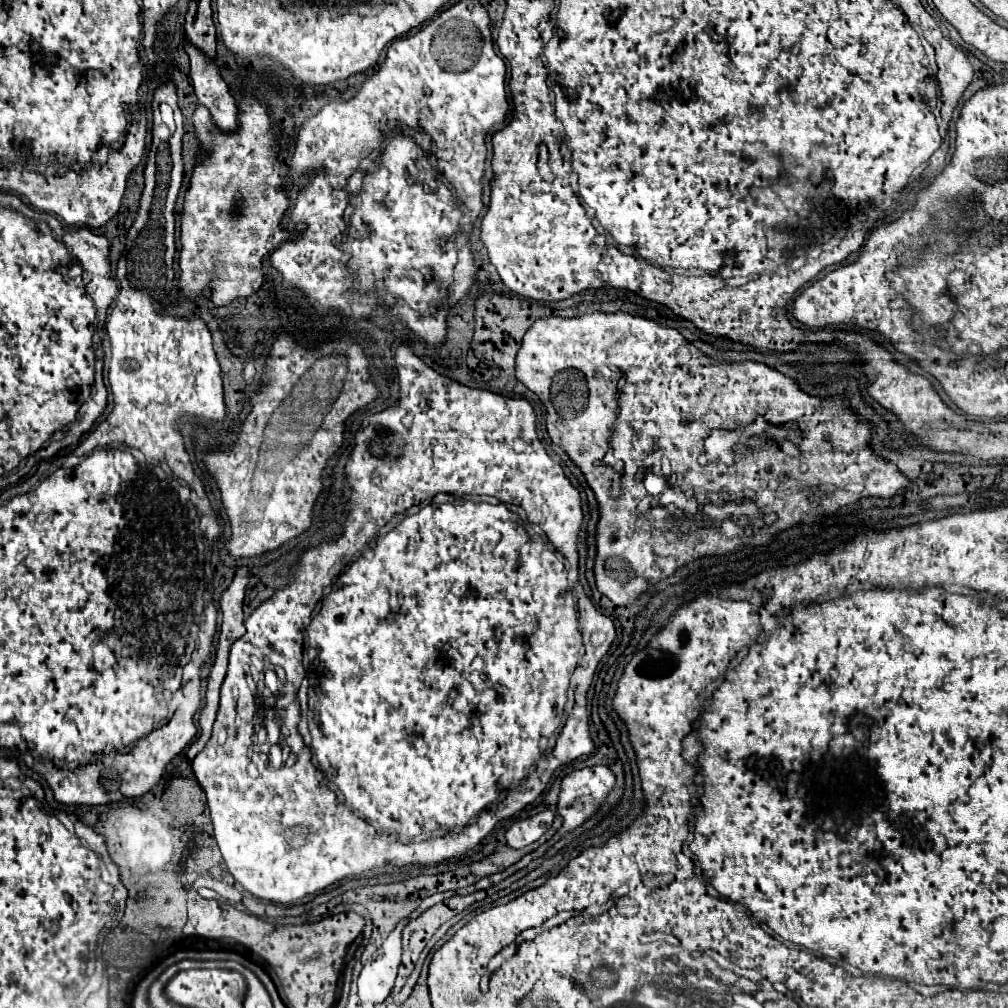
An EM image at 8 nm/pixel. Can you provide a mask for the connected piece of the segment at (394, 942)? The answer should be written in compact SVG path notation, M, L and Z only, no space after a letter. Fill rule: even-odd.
M432 896L424 898L422 904L408 916L402 918L400 924L388 934L388 938L384 940L384 944L376 950L376 954L372 956L374 960L368 960L358 976L358 998L364 1004L380 1004L386 1000L386 996L390 994L394 980L396 980L396 972L400 966L400 932L406 926L408 920L418 918L424 910L428 910L430 906L434 906L436 900L432 900Z

